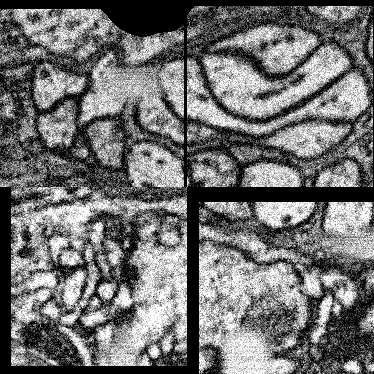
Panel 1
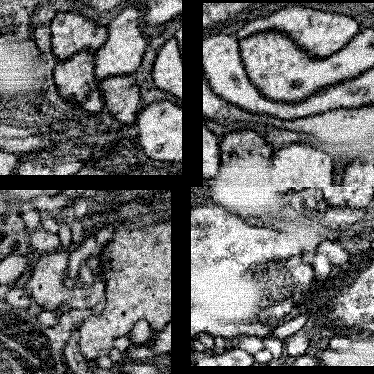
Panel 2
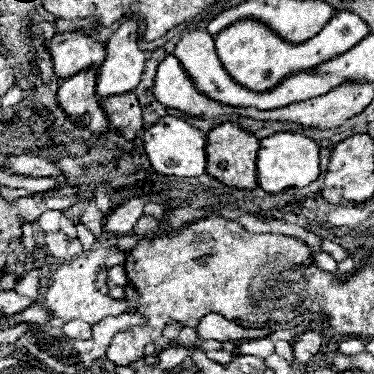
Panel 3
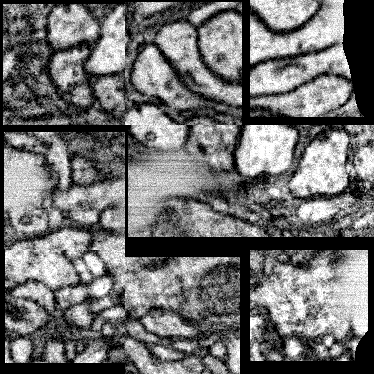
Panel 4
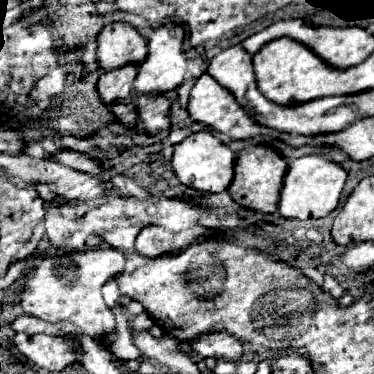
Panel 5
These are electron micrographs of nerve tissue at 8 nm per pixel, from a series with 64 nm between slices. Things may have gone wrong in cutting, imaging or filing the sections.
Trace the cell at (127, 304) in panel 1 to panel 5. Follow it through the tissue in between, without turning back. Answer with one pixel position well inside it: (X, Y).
(65, 286)

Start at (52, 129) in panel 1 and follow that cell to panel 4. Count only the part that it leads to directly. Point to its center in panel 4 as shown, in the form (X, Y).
(66, 67)

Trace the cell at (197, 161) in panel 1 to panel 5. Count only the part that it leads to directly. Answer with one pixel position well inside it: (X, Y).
(261, 170)

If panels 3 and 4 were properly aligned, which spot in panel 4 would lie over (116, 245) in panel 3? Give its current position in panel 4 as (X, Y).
(83, 231)

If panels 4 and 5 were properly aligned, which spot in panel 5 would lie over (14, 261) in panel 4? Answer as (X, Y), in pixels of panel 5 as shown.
(50, 299)

